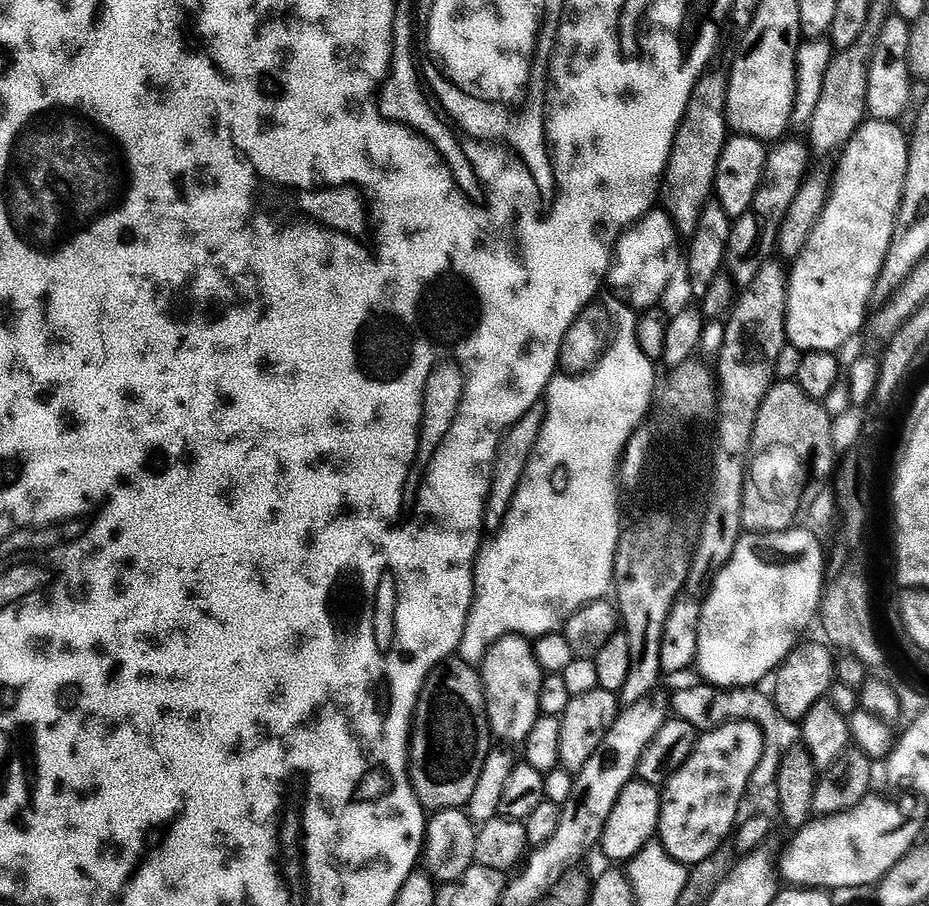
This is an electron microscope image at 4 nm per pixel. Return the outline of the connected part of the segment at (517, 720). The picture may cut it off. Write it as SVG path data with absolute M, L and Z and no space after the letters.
M504 636L485 654L480 679L484 681L484 700L488 703L488 726L491 735L501 745L523 745L525 738L534 730L534 722L540 711L540 687L545 673L536 661L533 645L522 636Z

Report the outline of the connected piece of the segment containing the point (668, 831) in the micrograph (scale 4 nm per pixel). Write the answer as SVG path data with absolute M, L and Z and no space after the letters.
M729 722L713 727L697 739L691 754L667 777L660 794L659 843L679 864L693 866L708 860L720 848L724 839L733 835L737 827L738 806L744 793L749 791L752 775L764 760L764 734L759 724L751 722Z

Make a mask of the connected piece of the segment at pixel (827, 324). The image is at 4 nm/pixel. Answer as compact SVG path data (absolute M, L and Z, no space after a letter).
M865 119L839 153L840 165L836 168L836 176L834 172L831 177L826 206L802 254L791 265L788 277L788 313L784 315L784 331L787 343L799 348L801 353L835 353L836 348L842 347L860 327L865 327L872 291L890 250L906 182L910 140L900 126L891 120Z

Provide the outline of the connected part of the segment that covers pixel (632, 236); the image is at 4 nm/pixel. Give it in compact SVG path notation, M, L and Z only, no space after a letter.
M654 208L643 219L631 225L621 236L613 253L613 263L606 280L615 292L634 310L655 307L670 283L674 271L682 265L680 235L667 212Z

